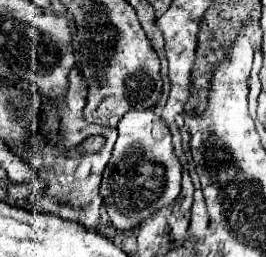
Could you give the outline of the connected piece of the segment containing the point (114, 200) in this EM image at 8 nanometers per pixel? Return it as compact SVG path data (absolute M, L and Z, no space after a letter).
M154 108L126 112L116 128L118 140L102 176L100 194L116 230L136 232L144 218L154 210L168 206L180 194L182 164L174 154L170 130Z

